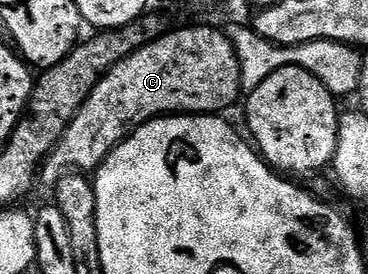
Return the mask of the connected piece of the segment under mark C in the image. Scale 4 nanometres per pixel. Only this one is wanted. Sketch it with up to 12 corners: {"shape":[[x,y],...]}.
{"shape":[[169,29],[104,74],[38,174],[94,172],[137,126],[242,94],[223,29]]}

